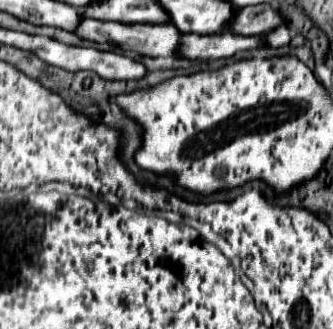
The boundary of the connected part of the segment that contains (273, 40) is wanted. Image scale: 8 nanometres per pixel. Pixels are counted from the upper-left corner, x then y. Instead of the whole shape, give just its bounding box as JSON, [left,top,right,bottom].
[266,25,290,49]

